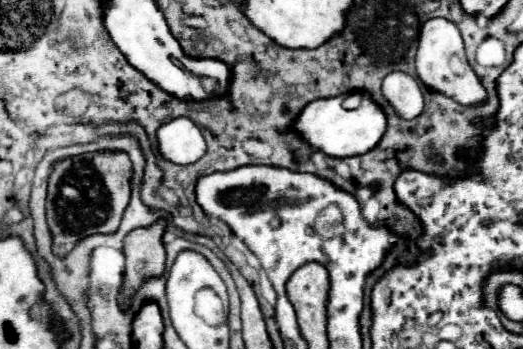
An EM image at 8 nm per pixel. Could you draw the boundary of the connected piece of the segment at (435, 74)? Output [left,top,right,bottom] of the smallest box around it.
[417,18,487,104]

